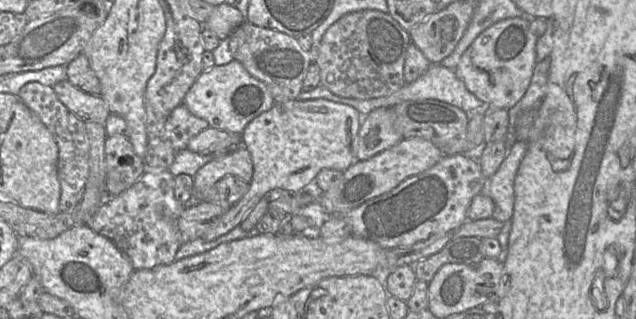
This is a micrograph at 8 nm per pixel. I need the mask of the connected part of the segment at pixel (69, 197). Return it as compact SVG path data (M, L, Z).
M29 82L20 89L18 97L39 117L57 143L58 180L61 188L59 210L63 213L71 213L80 203L89 177L90 144L86 135L85 121L66 108L51 86Z

